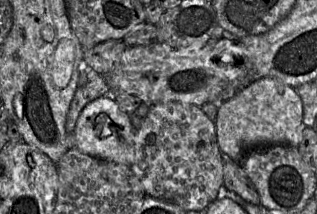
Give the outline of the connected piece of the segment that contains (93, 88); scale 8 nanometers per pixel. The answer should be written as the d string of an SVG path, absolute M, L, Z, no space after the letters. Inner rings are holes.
M96 74L85 85L77 88L67 114L65 129L67 134L74 132L77 120L83 108L91 101L111 91L105 76Z

